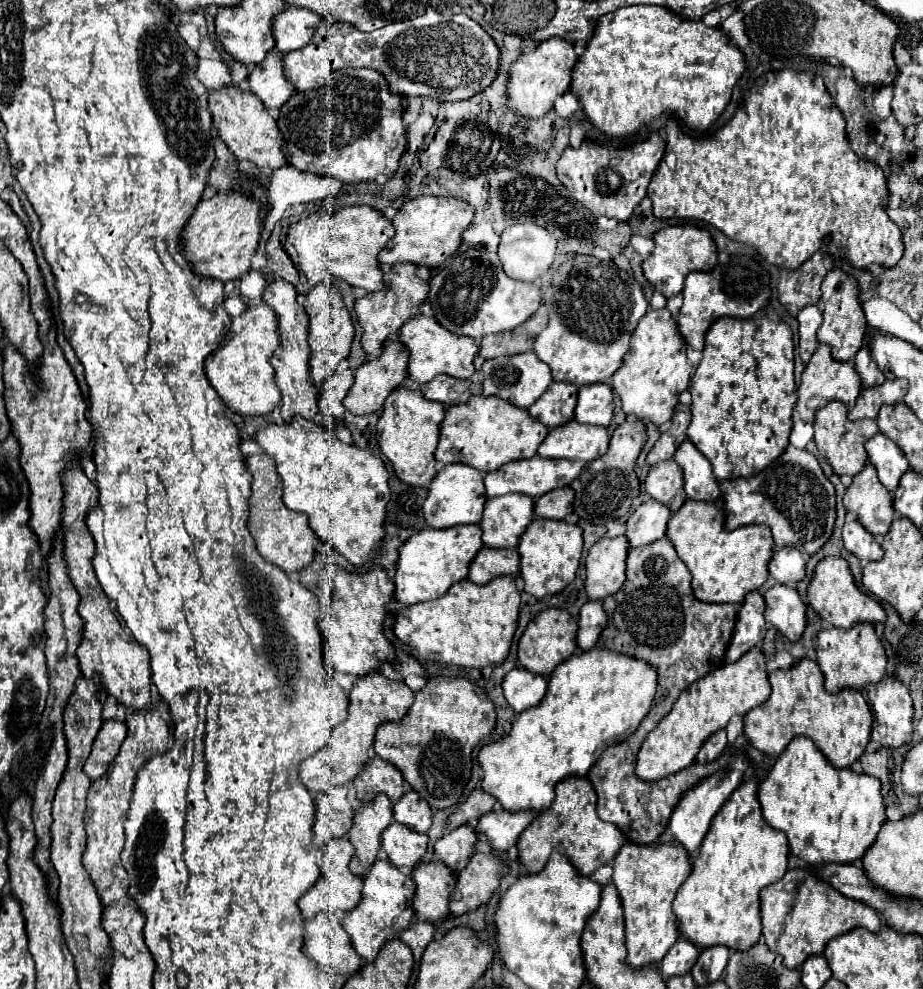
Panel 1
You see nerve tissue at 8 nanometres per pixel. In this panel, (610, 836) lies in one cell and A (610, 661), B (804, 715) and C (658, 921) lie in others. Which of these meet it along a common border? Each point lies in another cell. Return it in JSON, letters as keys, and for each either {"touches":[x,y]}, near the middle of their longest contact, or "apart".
{"A":{"touches":[549,805]},"B":"apart","C":{"touches":[617,851]}}

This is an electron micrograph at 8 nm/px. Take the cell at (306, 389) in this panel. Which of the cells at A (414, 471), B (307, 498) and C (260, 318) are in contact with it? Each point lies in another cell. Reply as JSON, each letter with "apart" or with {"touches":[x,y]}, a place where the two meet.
{"A":"apart","B":{"touches":[309,420]},"C":{"touches":[276,349]}}

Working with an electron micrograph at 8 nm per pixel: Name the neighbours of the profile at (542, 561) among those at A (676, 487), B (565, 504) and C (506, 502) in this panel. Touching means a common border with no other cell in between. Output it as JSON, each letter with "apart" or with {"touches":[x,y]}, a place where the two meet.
{"A":"apart","B":{"touches":[548,518]},"C":{"touches":[523,532]}}

